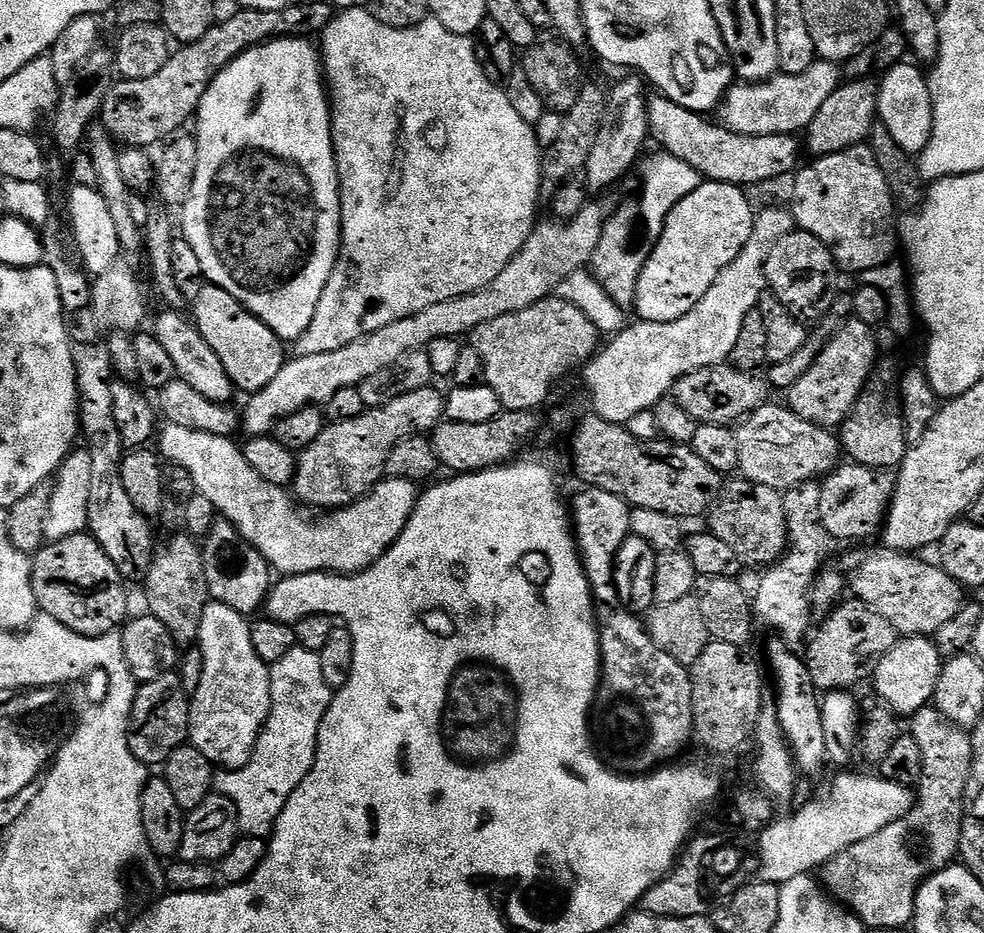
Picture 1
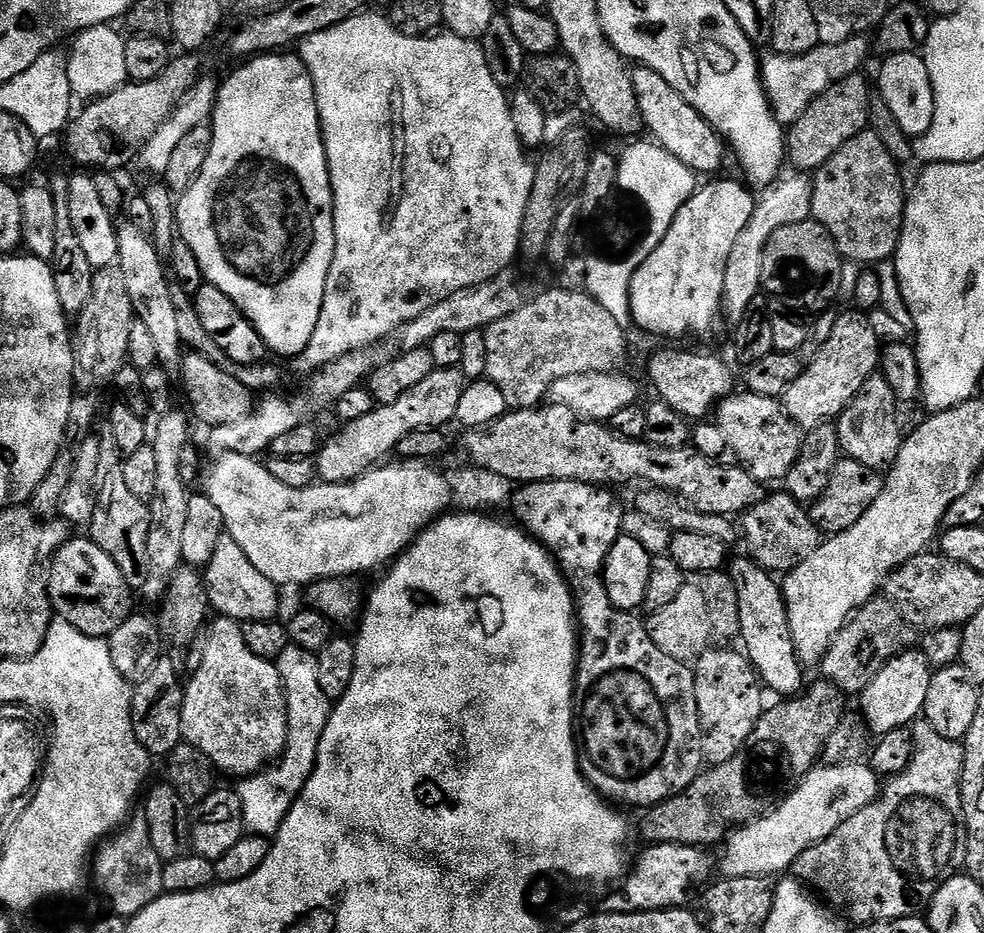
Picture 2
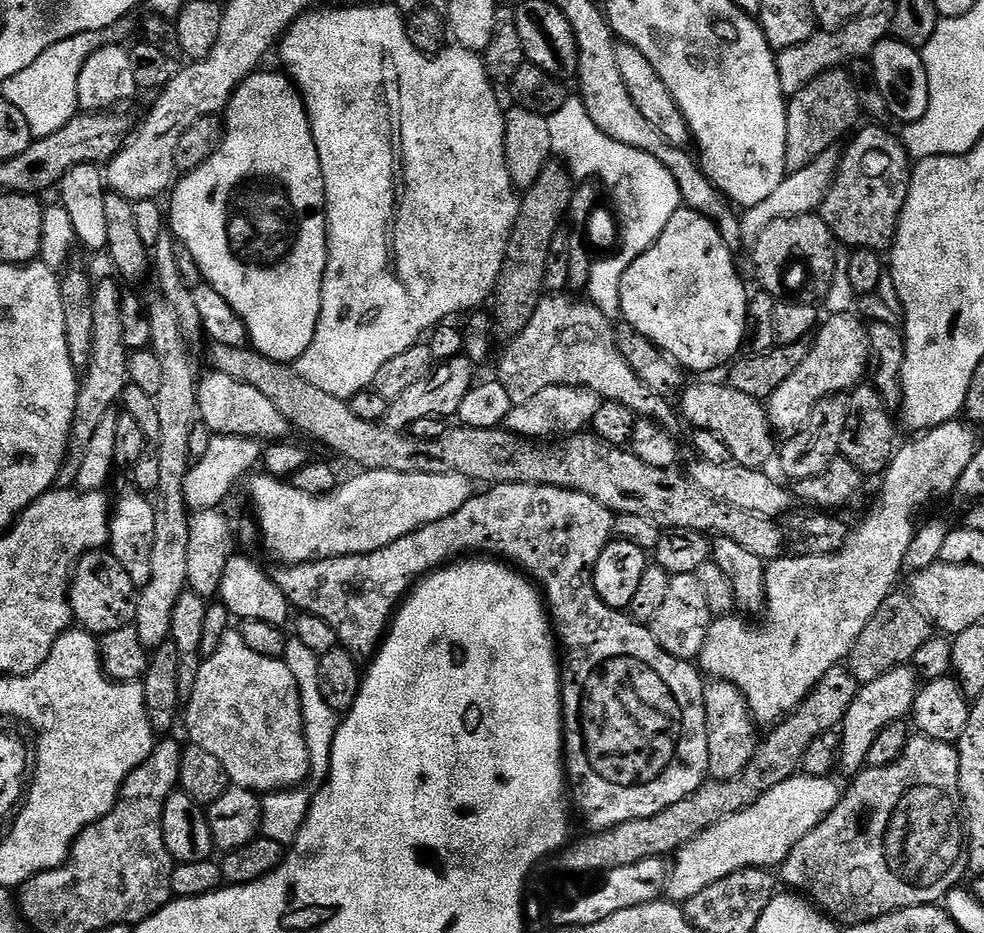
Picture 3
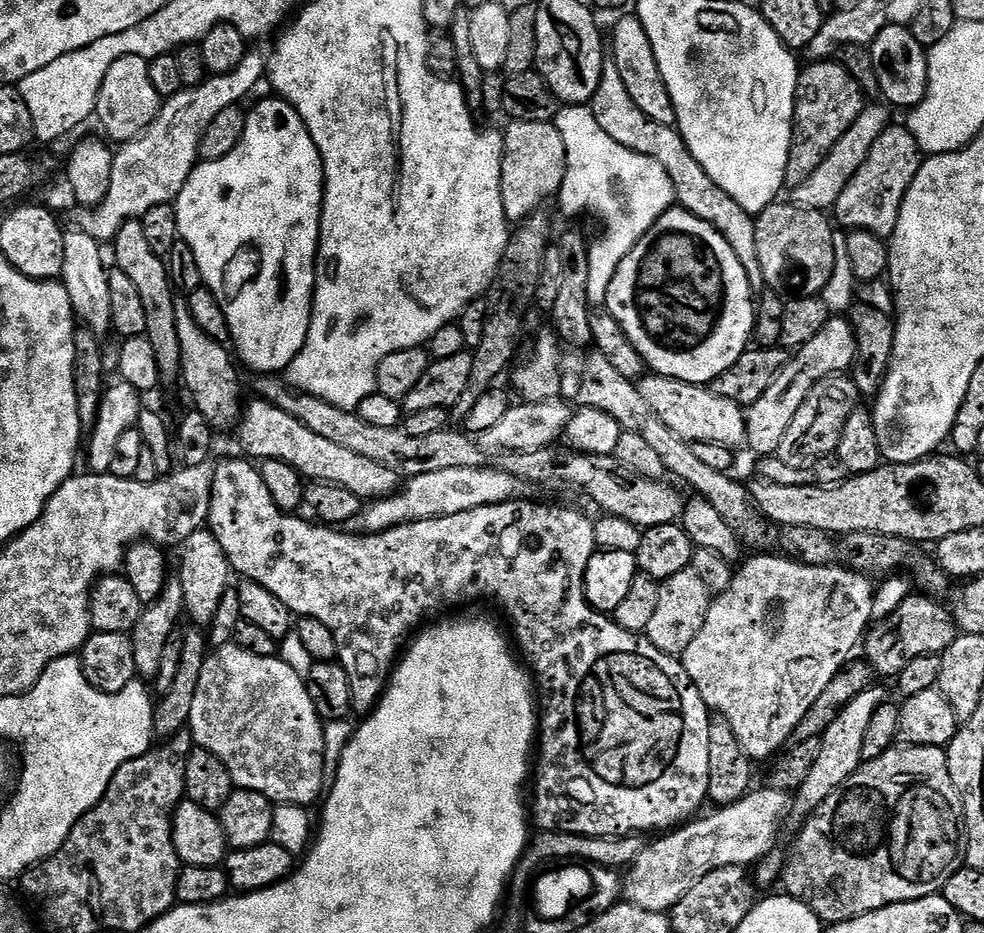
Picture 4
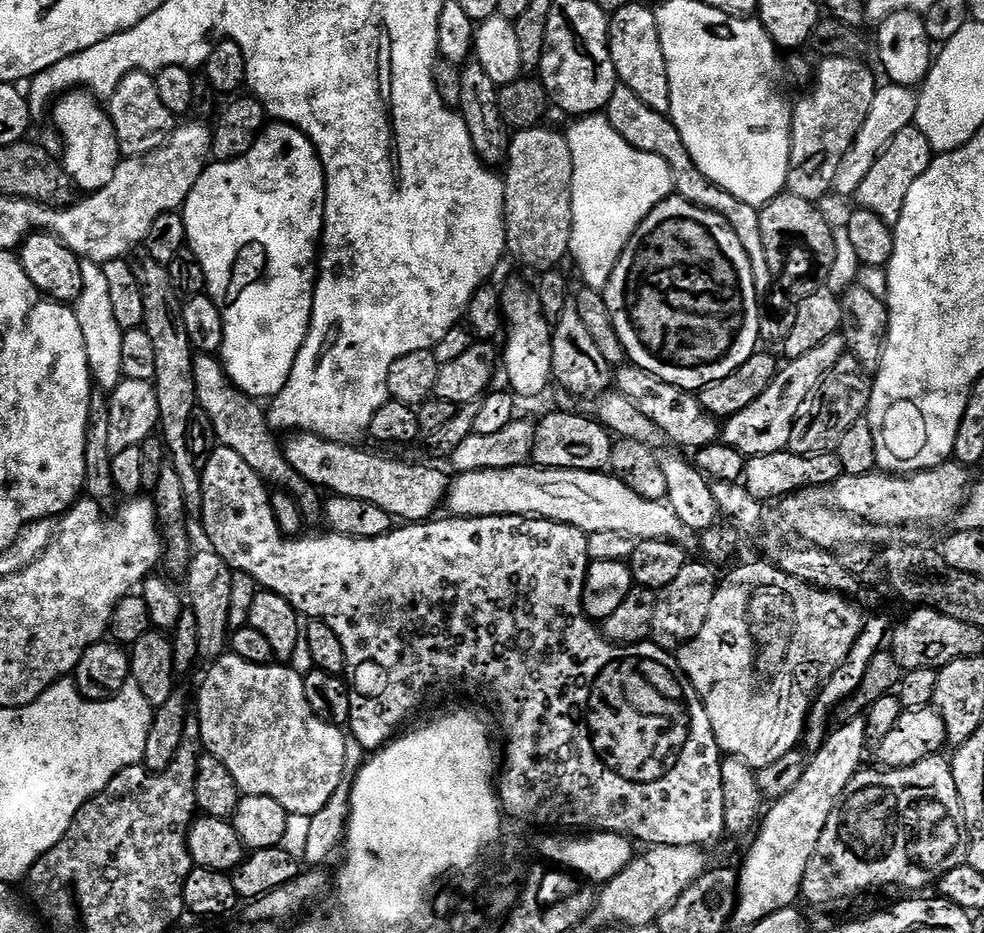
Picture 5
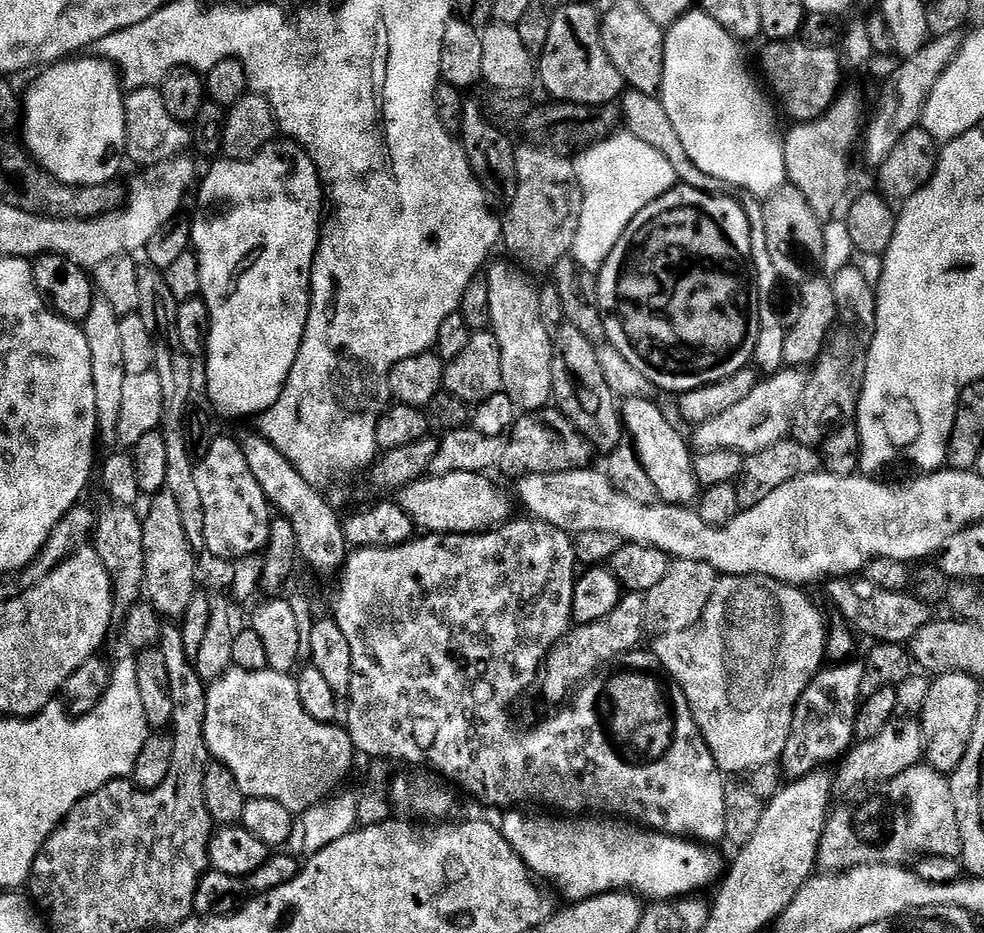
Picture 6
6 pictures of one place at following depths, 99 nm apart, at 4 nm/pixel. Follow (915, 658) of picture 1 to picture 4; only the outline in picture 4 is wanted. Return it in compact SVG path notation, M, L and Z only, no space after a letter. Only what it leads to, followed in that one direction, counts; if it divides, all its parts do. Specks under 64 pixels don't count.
M879 686L867 688L862 694L858 694L858 698L854 698L854 702L850 702L850 706L846 706L838 714L838 718L834 718L834 722L830 722L830 726L824 731L820 737L822 742L822 754L818 754L818 762L814 762L814 770L810 770L809 777L806 782L802 782L800 791L795 793L794 808L803 814L811 814L822 802L826 802L826 798L830 798L830 794L834 794L834 790L838 790L842 785L860 769L863 761L862 744L866 738L866 730L869 729L870 720L874 716L874 712L882 707L886 702L886 696Z

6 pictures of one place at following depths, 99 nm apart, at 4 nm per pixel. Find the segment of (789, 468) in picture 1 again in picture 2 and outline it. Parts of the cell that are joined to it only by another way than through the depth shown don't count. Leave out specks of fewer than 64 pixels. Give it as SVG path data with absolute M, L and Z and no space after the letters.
M747 390L737 391L724 397L714 409L714 422L726 434L730 450L734 450L737 461L747 467L755 480L783 481L784 475L794 466L800 457L802 443L801 429L784 412L783 403L777 398L766 398Z

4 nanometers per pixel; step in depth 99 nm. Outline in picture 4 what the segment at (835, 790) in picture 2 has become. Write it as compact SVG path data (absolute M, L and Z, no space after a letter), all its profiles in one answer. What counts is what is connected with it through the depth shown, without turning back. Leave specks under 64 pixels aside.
M767 786L762 790L753 790L743 796L738 802L715 809L713 816L705 820L695 819L667 834L661 835L654 844L649 843L644 851L640 852L635 864L627 869L622 880L622 896L625 901L642 910L667 913L677 902L706 874L714 870L722 870L726 866L756 866L760 861L777 847L776 839L780 836L780 827L790 812L790 796L787 792L779 792Z

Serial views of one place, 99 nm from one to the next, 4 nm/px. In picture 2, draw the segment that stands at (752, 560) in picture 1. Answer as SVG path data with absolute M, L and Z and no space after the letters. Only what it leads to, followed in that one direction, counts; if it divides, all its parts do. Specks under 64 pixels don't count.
M777 490L773 496L765 495L753 508L743 513L738 520L738 532L742 540L744 536L747 559L773 574L793 572L822 543L821 530L813 522L805 505L783 490Z

